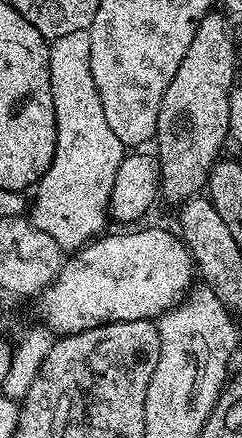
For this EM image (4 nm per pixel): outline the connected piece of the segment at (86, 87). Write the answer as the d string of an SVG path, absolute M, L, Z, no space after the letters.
M82 29L50 42L49 75L53 87L57 147L53 163L49 163L45 175L34 186L35 202L29 205L29 220L65 251L81 249L89 239L104 232L103 224L109 221L113 179L117 179L117 167L121 167L125 156L121 140L113 135L105 119L97 83L93 83L93 67L89 63L90 38L90 32Z

